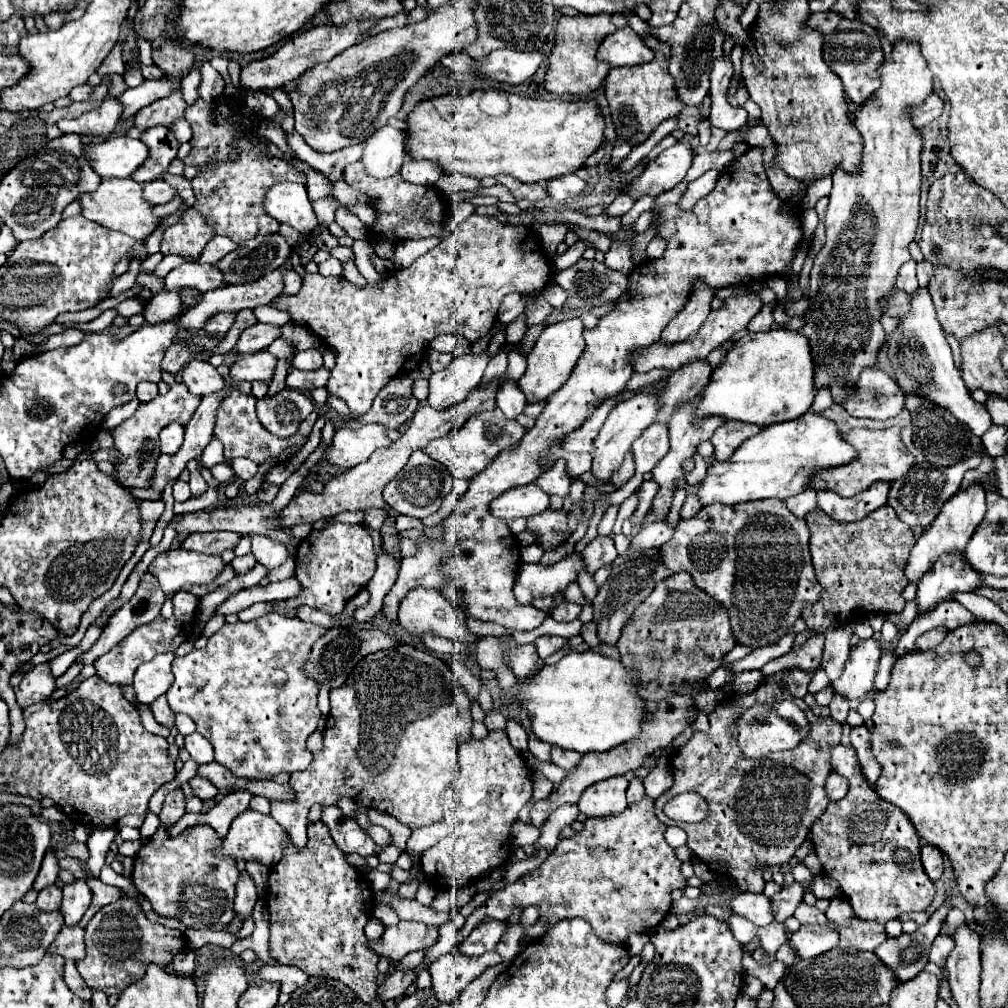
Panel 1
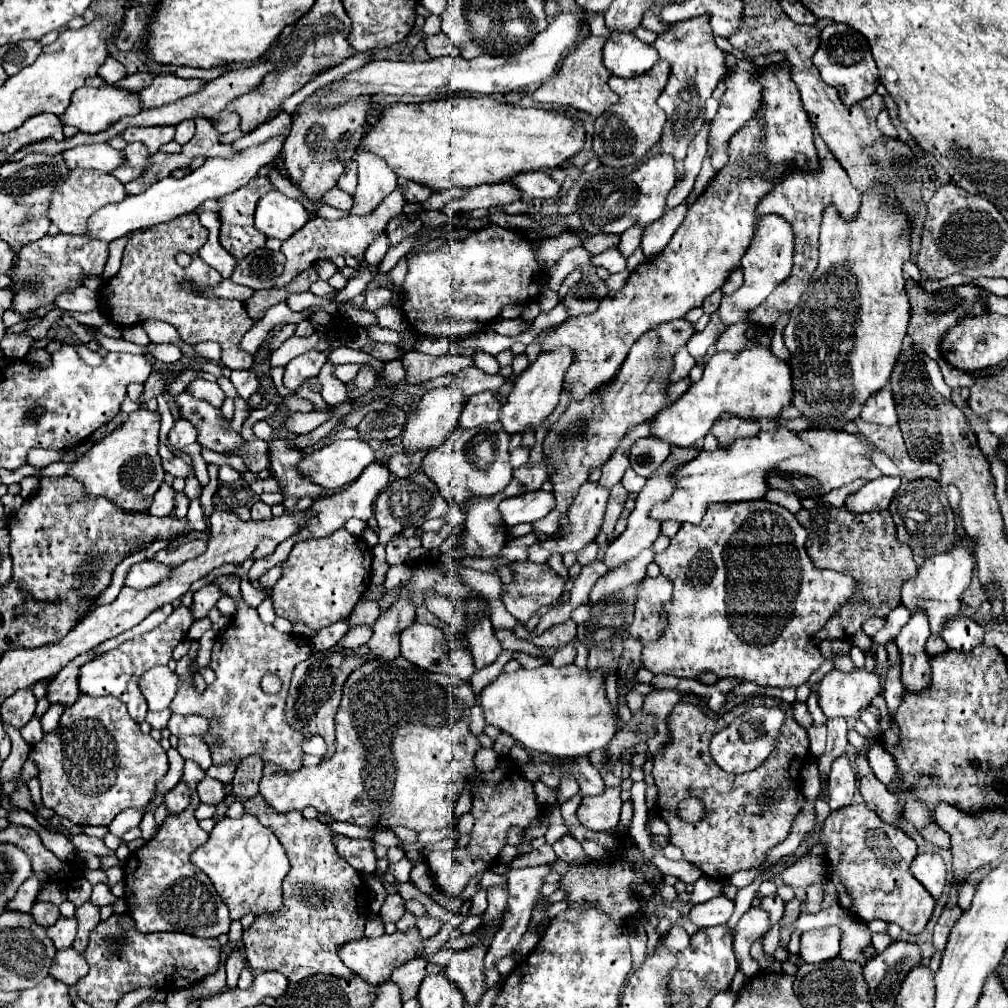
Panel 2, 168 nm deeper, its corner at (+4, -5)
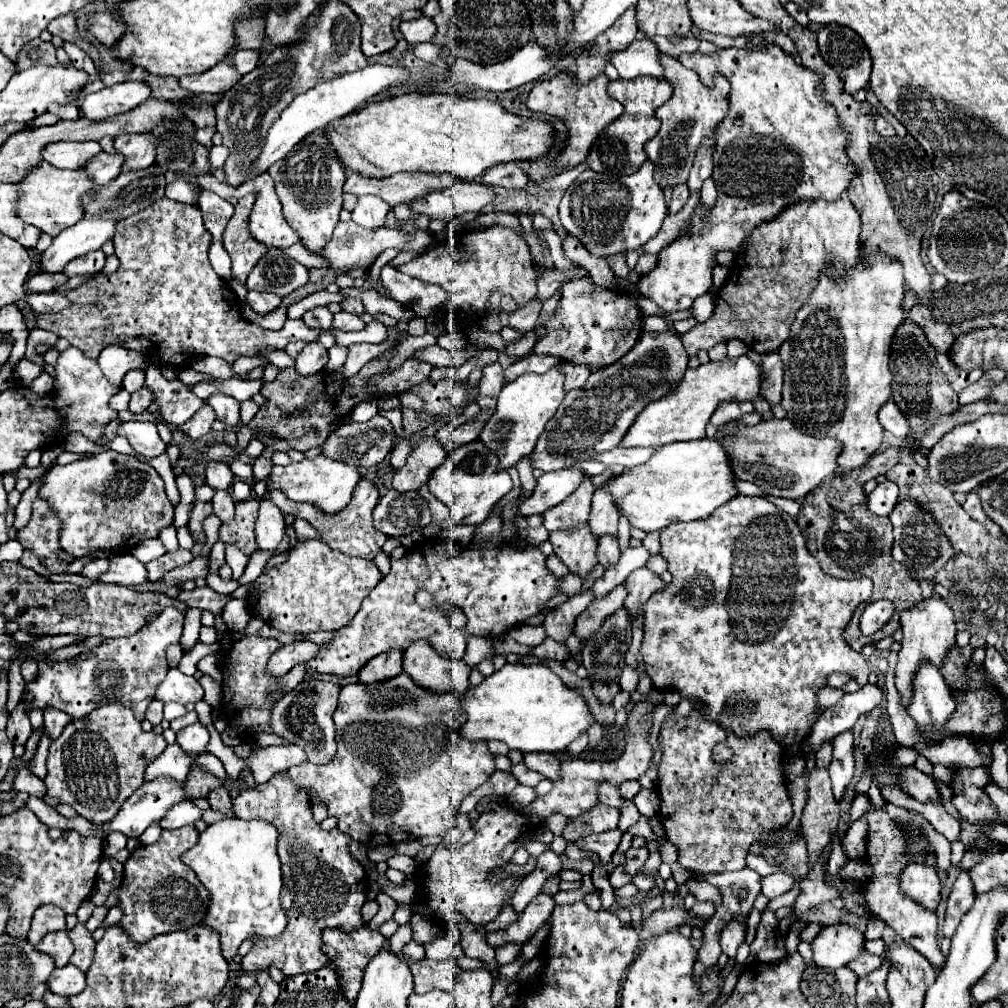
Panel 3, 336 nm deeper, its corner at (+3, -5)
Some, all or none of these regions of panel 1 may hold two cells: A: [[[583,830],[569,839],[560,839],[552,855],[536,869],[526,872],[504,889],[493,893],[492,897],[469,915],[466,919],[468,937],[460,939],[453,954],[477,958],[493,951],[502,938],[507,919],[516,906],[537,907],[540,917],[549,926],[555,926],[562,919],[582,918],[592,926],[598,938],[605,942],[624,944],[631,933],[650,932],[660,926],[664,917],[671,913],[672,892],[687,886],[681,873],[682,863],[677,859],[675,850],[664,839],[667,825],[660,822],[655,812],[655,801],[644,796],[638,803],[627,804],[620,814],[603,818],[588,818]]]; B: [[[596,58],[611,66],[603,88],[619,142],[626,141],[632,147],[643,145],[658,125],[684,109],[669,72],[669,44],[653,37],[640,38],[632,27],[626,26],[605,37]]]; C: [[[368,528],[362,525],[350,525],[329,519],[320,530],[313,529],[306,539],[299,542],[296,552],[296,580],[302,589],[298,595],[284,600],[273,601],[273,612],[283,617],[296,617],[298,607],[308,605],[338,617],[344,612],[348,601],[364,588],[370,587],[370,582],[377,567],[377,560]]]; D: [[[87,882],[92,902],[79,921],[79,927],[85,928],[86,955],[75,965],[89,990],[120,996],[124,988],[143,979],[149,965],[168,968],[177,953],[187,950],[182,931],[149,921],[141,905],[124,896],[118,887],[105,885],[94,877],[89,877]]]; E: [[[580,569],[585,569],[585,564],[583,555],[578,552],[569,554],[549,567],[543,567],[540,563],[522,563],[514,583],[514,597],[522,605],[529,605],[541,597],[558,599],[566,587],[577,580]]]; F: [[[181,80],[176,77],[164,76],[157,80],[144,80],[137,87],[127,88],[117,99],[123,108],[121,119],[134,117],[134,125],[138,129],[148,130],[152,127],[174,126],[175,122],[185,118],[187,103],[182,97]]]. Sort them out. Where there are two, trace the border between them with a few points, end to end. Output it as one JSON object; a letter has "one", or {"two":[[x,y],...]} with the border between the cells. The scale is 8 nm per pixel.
{"A":{"two":[[506,922],[494,918],[484,918],[470,933]]},"B":{"two":[[643,38],[645,44],[654,53],[651,60],[643,64],[622,65],[611,68]]},"C":"one","D":{"two":[[123,895],[114,902],[109,902],[100,908],[89,919],[85,927]]},"E":"one","F":{"two":[[179,89],[174,89],[167,96],[144,106],[134,117]]}}

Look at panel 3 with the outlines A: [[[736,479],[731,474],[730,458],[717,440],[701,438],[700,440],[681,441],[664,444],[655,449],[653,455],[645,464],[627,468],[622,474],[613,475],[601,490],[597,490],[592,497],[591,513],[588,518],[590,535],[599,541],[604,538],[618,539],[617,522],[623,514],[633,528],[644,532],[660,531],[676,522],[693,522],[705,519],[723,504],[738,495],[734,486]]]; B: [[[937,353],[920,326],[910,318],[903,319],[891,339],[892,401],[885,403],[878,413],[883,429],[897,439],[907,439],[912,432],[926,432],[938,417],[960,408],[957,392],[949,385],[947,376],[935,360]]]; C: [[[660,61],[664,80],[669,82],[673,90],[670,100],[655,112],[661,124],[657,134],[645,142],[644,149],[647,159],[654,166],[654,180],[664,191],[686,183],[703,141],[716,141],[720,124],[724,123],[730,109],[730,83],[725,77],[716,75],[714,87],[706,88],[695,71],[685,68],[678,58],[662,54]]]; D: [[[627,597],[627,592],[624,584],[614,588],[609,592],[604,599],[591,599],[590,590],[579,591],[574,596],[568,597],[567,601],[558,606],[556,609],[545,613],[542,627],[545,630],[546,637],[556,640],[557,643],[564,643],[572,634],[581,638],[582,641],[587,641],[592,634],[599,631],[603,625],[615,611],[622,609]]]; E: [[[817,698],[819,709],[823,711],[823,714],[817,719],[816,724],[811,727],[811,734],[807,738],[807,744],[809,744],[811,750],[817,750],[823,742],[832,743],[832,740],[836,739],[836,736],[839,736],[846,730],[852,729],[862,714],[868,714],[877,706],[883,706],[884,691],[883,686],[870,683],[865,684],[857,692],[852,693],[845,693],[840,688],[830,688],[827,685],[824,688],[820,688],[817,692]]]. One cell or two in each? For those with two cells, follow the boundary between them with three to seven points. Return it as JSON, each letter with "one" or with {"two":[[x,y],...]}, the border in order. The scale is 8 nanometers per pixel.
{"A":{"two":[[601,490],[613,501],[618,515]]},"B":{"two":[[891,401],[907,417],[911,432]]},"C":"one","D":{"two":[[594,600],[576,618],[573,626],[574,633]]},"E":{"two":[[845,693],[838,702],[830,705],[823,712]]}}

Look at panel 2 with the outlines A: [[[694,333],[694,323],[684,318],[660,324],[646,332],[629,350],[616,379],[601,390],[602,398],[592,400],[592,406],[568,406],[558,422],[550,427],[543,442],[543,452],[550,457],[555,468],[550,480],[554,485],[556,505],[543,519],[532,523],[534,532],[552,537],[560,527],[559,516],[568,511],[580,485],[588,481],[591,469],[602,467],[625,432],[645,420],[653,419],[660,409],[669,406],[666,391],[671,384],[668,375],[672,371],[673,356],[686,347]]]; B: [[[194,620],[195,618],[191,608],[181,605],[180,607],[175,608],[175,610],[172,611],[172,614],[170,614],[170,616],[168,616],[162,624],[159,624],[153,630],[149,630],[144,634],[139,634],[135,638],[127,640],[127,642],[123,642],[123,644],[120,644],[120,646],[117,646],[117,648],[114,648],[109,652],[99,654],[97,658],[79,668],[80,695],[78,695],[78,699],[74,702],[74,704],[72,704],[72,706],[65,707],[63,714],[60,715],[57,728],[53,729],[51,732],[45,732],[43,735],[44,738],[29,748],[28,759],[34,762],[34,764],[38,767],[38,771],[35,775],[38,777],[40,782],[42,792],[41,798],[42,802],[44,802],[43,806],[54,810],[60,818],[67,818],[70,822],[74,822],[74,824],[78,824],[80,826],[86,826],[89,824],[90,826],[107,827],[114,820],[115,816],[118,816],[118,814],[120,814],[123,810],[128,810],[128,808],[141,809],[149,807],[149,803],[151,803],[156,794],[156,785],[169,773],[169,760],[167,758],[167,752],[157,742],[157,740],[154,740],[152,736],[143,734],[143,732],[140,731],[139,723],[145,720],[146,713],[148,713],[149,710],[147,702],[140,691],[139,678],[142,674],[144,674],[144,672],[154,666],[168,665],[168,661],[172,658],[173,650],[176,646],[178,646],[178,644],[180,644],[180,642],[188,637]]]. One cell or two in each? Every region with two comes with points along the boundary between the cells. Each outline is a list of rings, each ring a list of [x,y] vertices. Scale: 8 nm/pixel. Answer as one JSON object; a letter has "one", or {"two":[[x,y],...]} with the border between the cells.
{"A":"one","B":{"two":[[80,693],[92,696],[112,695],[117,697],[138,723]]}}

